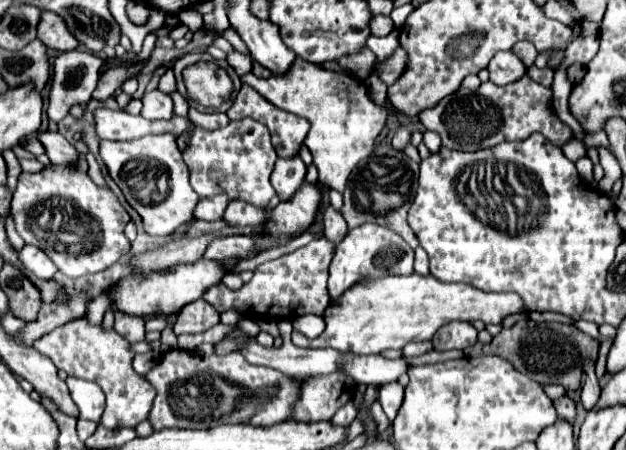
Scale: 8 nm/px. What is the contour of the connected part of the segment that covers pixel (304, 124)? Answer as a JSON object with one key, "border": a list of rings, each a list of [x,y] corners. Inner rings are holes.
{"border":[[[251,86],[241,88],[235,104],[229,108],[227,114],[229,118],[237,120],[243,116],[253,116],[255,120],[263,122],[271,132],[273,146],[279,156],[295,156],[309,132],[309,122],[305,118],[275,108]]]}

